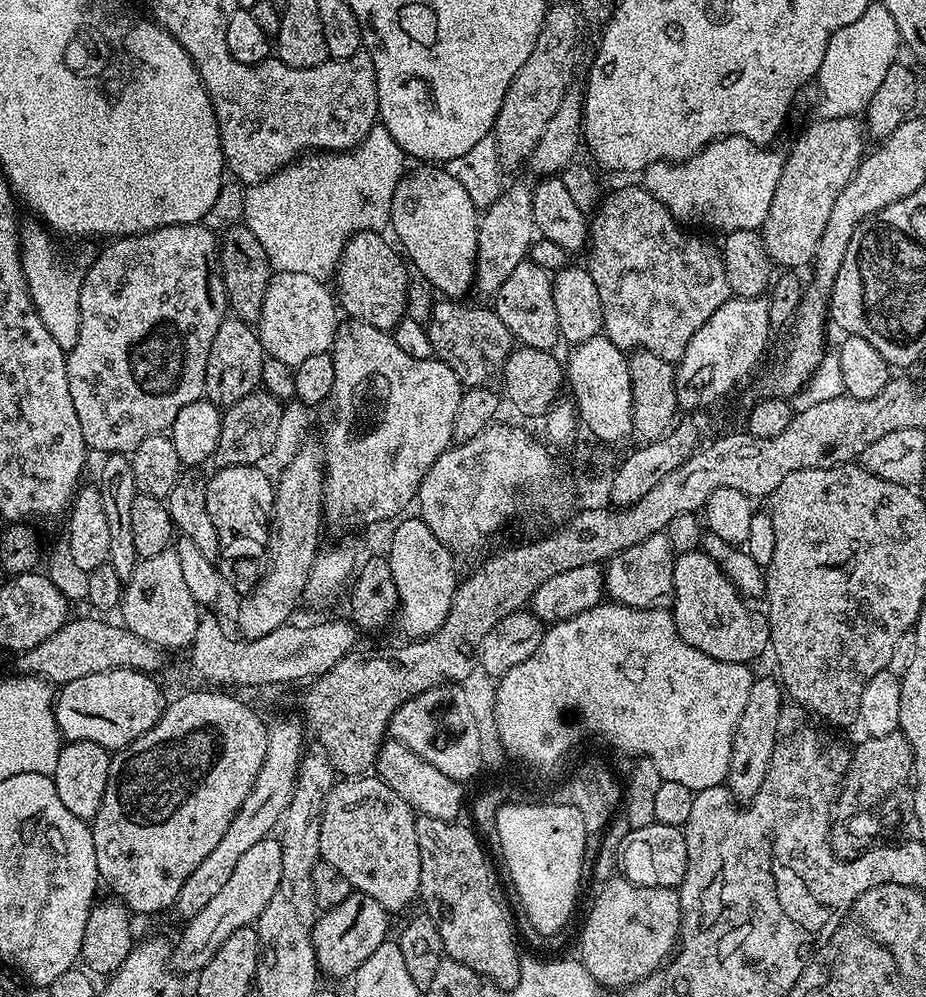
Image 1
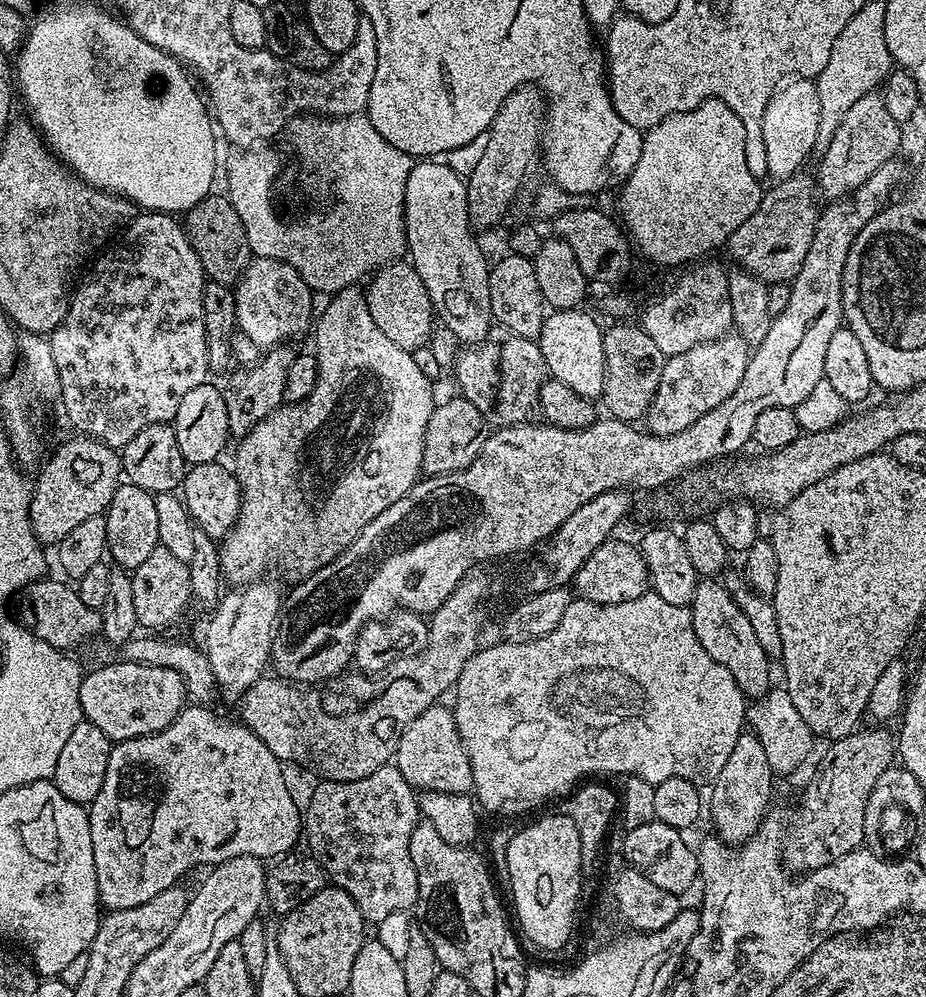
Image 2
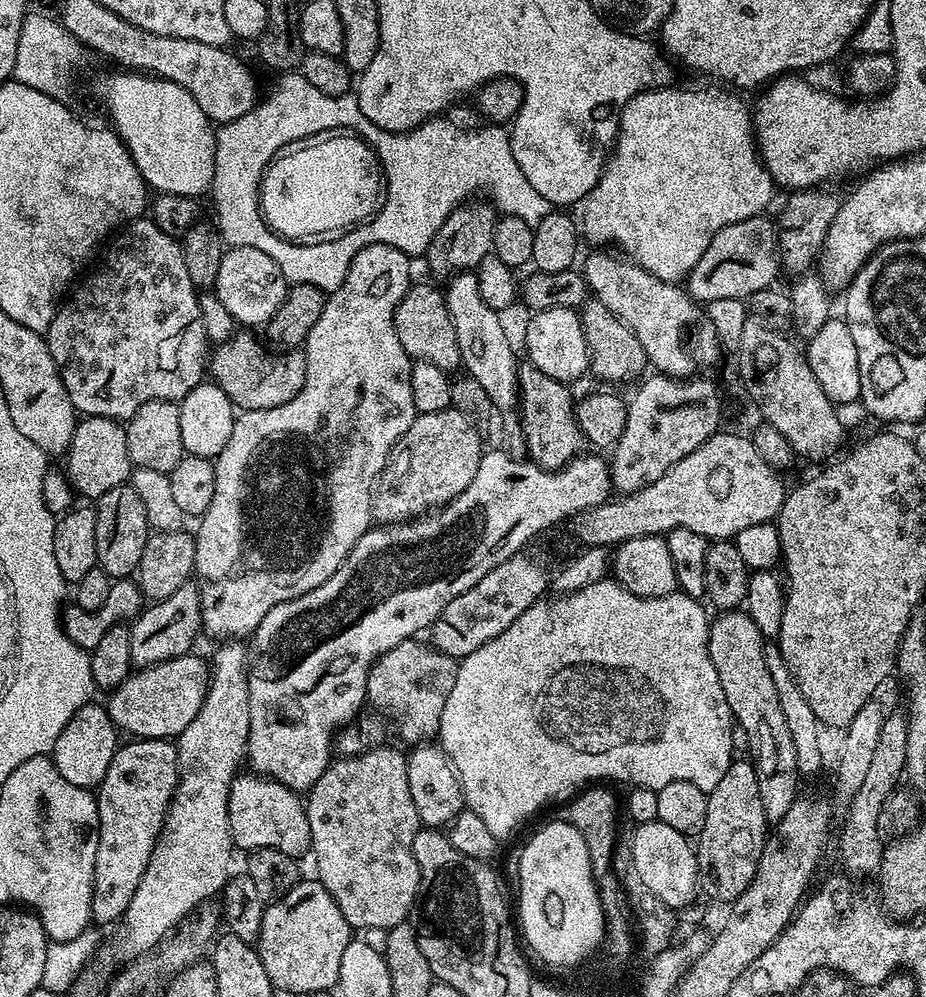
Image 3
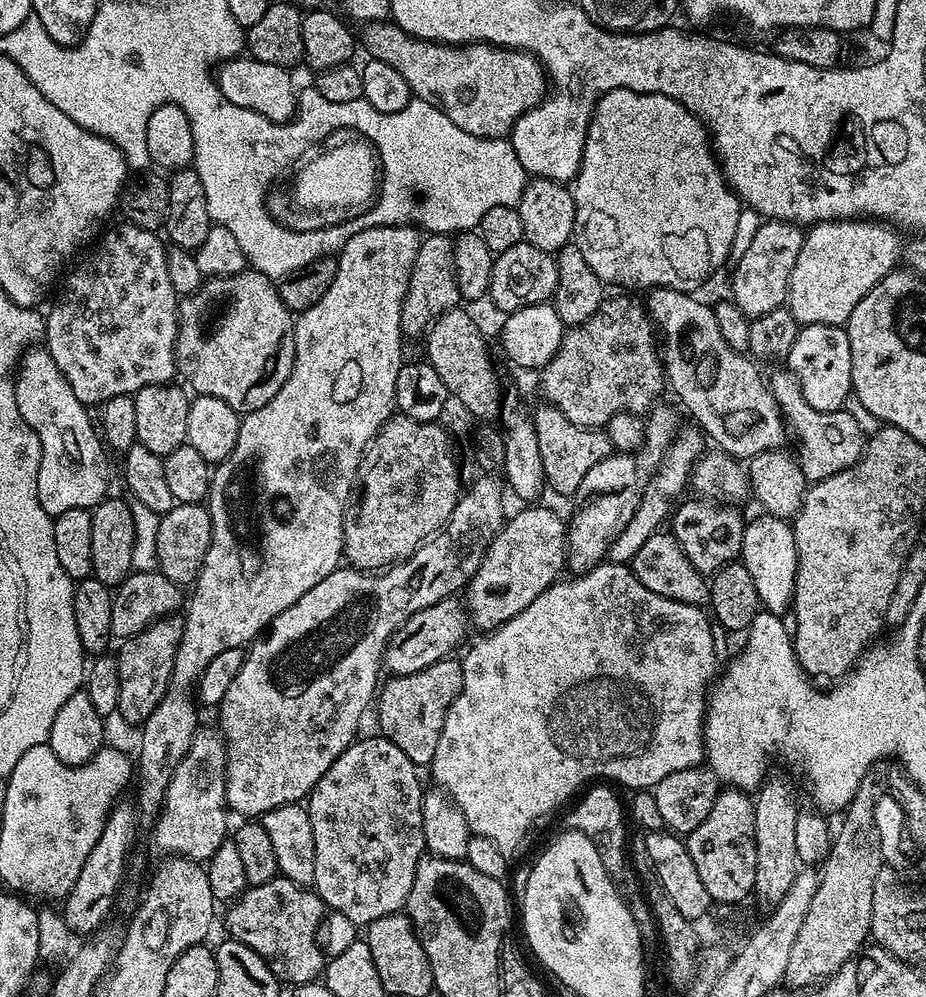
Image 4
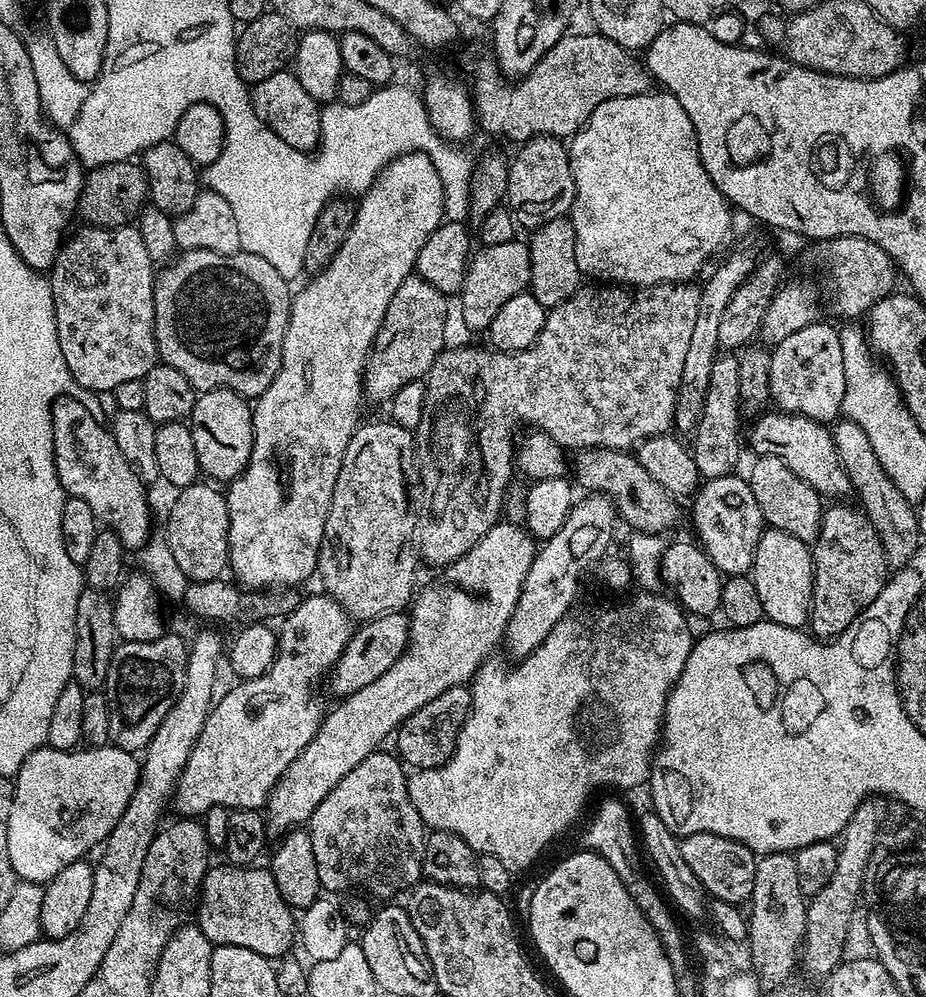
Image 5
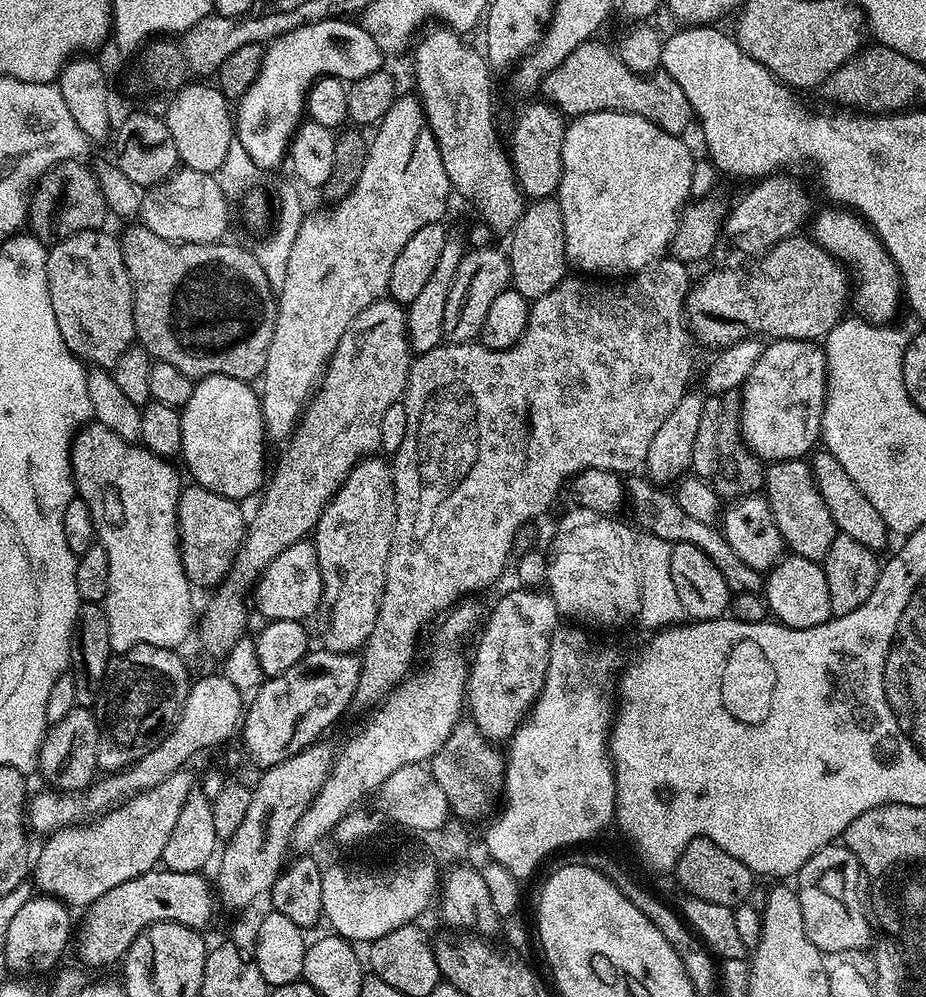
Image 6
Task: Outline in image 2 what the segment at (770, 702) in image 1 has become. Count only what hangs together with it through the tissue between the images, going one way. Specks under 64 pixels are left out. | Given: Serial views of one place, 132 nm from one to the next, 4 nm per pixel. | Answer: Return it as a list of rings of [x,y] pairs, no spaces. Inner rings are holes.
[[[751,731],[741,732],[738,742],[734,742],[734,750],[730,758],[726,758],[726,766],[722,766],[722,774],[711,781],[712,788],[712,824],[715,835],[729,846],[739,846],[760,831],[765,823],[764,811],[772,800],[772,780],[774,773],[762,742]]]

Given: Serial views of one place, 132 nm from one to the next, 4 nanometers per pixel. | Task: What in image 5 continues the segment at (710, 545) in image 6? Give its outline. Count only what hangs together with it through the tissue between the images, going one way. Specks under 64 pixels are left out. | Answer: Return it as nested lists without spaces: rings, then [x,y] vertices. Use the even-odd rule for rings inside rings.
[[[581,448],[574,456],[575,483],[588,488],[589,493],[601,494],[611,500],[619,519],[632,527],[633,533],[650,532],[668,534],[668,531],[680,520],[680,508],[677,497],[671,496],[667,490],[642,467],[635,455],[628,450],[615,448]],[[576,456],[576,460],[575,460]]]

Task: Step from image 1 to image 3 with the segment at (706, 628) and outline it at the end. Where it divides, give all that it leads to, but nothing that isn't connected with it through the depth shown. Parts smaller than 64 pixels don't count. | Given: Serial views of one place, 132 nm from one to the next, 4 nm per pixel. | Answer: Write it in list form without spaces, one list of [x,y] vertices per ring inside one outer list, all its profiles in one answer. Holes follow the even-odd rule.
[[[724,610],[720,616],[708,625],[708,653],[710,662],[714,662],[714,670],[718,670],[718,682],[722,682],[722,694],[726,694],[726,702],[730,706],[737,729],[744,731],[744,740],[748,743],[750,759],[758,774],[758,794],[762,797],[762,810],[766,810],[766,818],[777,822],[786,814],[791,804],[797,800],[802,777],[798,770],[797,755],[794,752],[793,739],[789,727],[786,726],[785,715],[778,704],[777,689],[774,687],[770,671],[766,666],[764,646],[766,637],[760,633],[760,628],[753,622],[747,611]]]

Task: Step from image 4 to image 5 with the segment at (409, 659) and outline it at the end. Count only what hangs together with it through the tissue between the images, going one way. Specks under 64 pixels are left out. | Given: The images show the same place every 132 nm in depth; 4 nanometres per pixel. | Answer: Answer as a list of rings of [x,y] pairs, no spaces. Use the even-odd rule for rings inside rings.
[[[403,611],[387,612],[384,616],[363,621],[353,631],[344,652],[332,667],[330,681],[332,680],[332,692],[336,698],[354,694],[362,690],[362,686],[370,686],[370,682],[382,678],[382,674],[386,674],[386,670],[390,670],[390,666],[394,666],[394,662],[398,662],[404,653],[404,647],[408,645],[409,627],[409,617]]]

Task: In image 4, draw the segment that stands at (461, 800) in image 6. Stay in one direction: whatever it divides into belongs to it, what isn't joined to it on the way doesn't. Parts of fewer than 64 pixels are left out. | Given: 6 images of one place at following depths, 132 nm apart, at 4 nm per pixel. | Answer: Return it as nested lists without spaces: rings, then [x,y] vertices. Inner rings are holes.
[[[445,658],[418,670],[414,674],[392,676],[383,681],[374,700],[376,720],[380,723],[379,735],[385,736],[410,762],[418,766],[431,765],[434,750],[438,750],[438,738],[442,738],[442,726],[446,722],[448,707],[462,690],[463,663],[456,658]]]

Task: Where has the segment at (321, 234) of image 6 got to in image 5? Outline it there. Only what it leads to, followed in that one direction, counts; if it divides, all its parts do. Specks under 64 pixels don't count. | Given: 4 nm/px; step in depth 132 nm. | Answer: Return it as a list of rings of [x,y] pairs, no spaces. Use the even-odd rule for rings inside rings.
[[[404,152],[397,160],[390,161],[376,175],[376,181],[368,187],[368,191],[363,196],[359,197],[355,210],[356,217],[350,226],[350,234],[346,234],[346,242],[342,242],[342,250],[338,250],[338,254],[334,254],[330,266],[315,273],[309,279],[312,281],[301,292],[297,291],[293,295],[288,329],[282,342],[280,369],[278,374],[274,374],[274,382],[270,382],[270,386],[266,386],[264,393],[255,397],[254,400],[250,462],[240,471],[240,475],[230,481],[226,488],[228,513],[230,514],[230,530],[228,531],[230,572],[233,572],[237,576],[235,579],[248,590],[288,590],[296,586],[292,584],[300,584],[308,575],[313,575],[316,572],[318,554],[322,546],[322,534],[326,526],[326,514],[330,514],[330,498],[334,498],[334,482],[338,482],[338,470],[342,470],[342,458],[346,454],[346,446],[362,420],[360,403],[365,403],[366,400],[364,364],[368,360],[368,353],[372,351],[374,338],[382,326],[382,318],[386,318],[386,306],[390,306],[390,298],[394,298],[398,286],[402,286],[402,282],[406,282],[406,278],[413,275],[418,262],[418,250],[422,250],[422,246],[426,246],[426,238],[430,238],[430,234],[434,234],[434,230],[446,219],[442,178],[438,174],[434,162],[425,152]]]

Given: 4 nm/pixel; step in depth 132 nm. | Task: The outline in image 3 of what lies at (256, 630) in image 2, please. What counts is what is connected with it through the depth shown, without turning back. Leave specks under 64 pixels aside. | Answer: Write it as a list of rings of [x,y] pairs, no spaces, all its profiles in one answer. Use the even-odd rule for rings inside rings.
[[[224,642],[217,648],[220,649],[210,656],[208,693],[202,702],[202,710],[194,714],[194,722],[190,722],[190,726],[186,726],[186,730],[182,730],[182,734],[175,741],[176,788],[172,791],[172,801],[168,804],[168,813],[158,834],[158,842],[150,854],[150,862],[142,874],[142,880],[138,882],[138,888],[130,898],[130,906],[126,906],[124,915],[118,921],[116,937],[110,942],[108,940],[99,949],[98,959],[100,958],[100,968],[104,972],[111,973],[117,966],[127,966],[132,961],[151,953],[165,937],[181,927],[180,922],[184,916],[191,917],[201,907],[199,904],[203,900],[215,892],[216,895],[223,893],[224,884],[230,875],[228,863],[232,860],[234,845],[228,818],[228,794],[232,781],[240,770],[238,769],[240,760],[242,764],[248,750],[250,734],[248,653],[245,645],[240,642]]]

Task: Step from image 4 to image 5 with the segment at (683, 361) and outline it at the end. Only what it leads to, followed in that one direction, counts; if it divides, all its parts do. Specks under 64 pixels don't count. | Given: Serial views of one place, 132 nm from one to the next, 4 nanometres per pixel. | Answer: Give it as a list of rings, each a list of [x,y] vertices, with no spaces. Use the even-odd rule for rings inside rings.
[[[779,410],[765,411],[757,415],[751,424],[752,429],[746,432],[746,444],[753,448],[756,456],[782,458],[782,462],[786,462],[786,466],[825,501],[840,502],[848,498],[844,496],[853,495],[852,483],[842,466],[842,460],[838,458],[832,429],[828,424]]]

